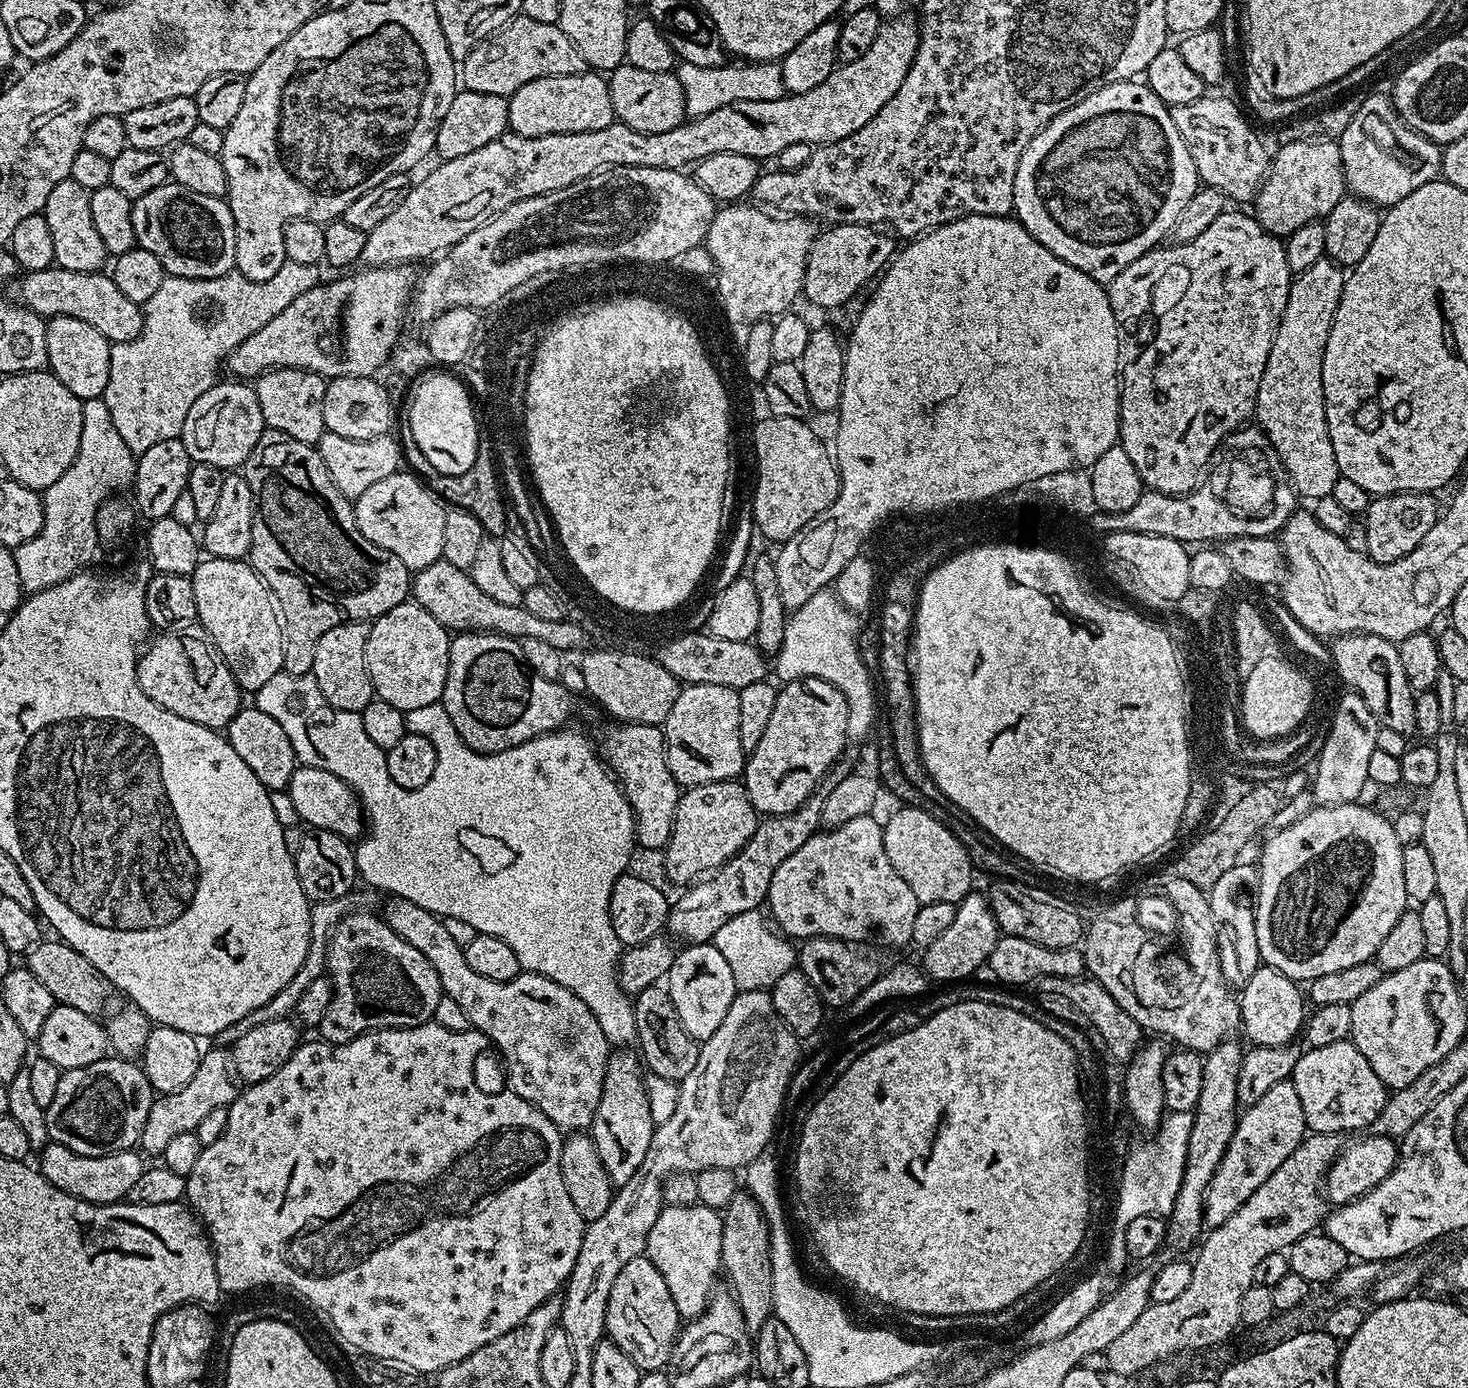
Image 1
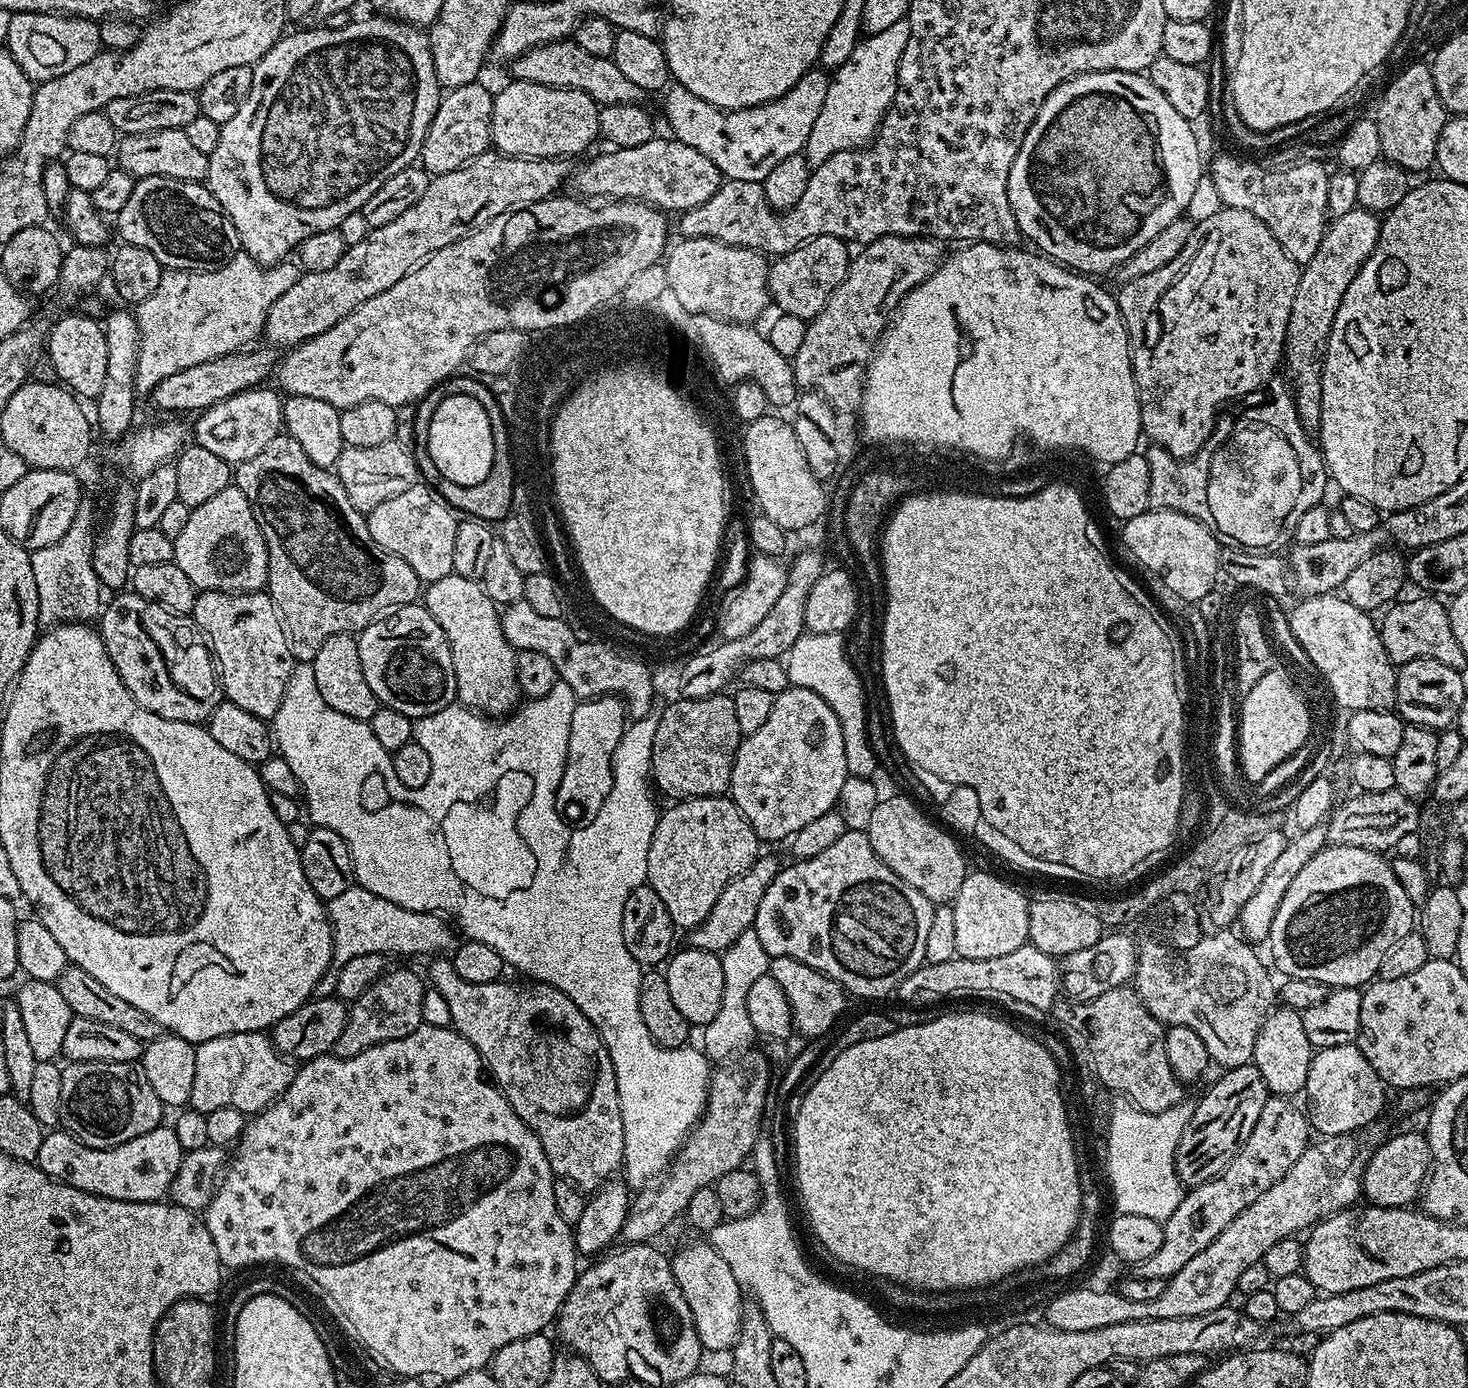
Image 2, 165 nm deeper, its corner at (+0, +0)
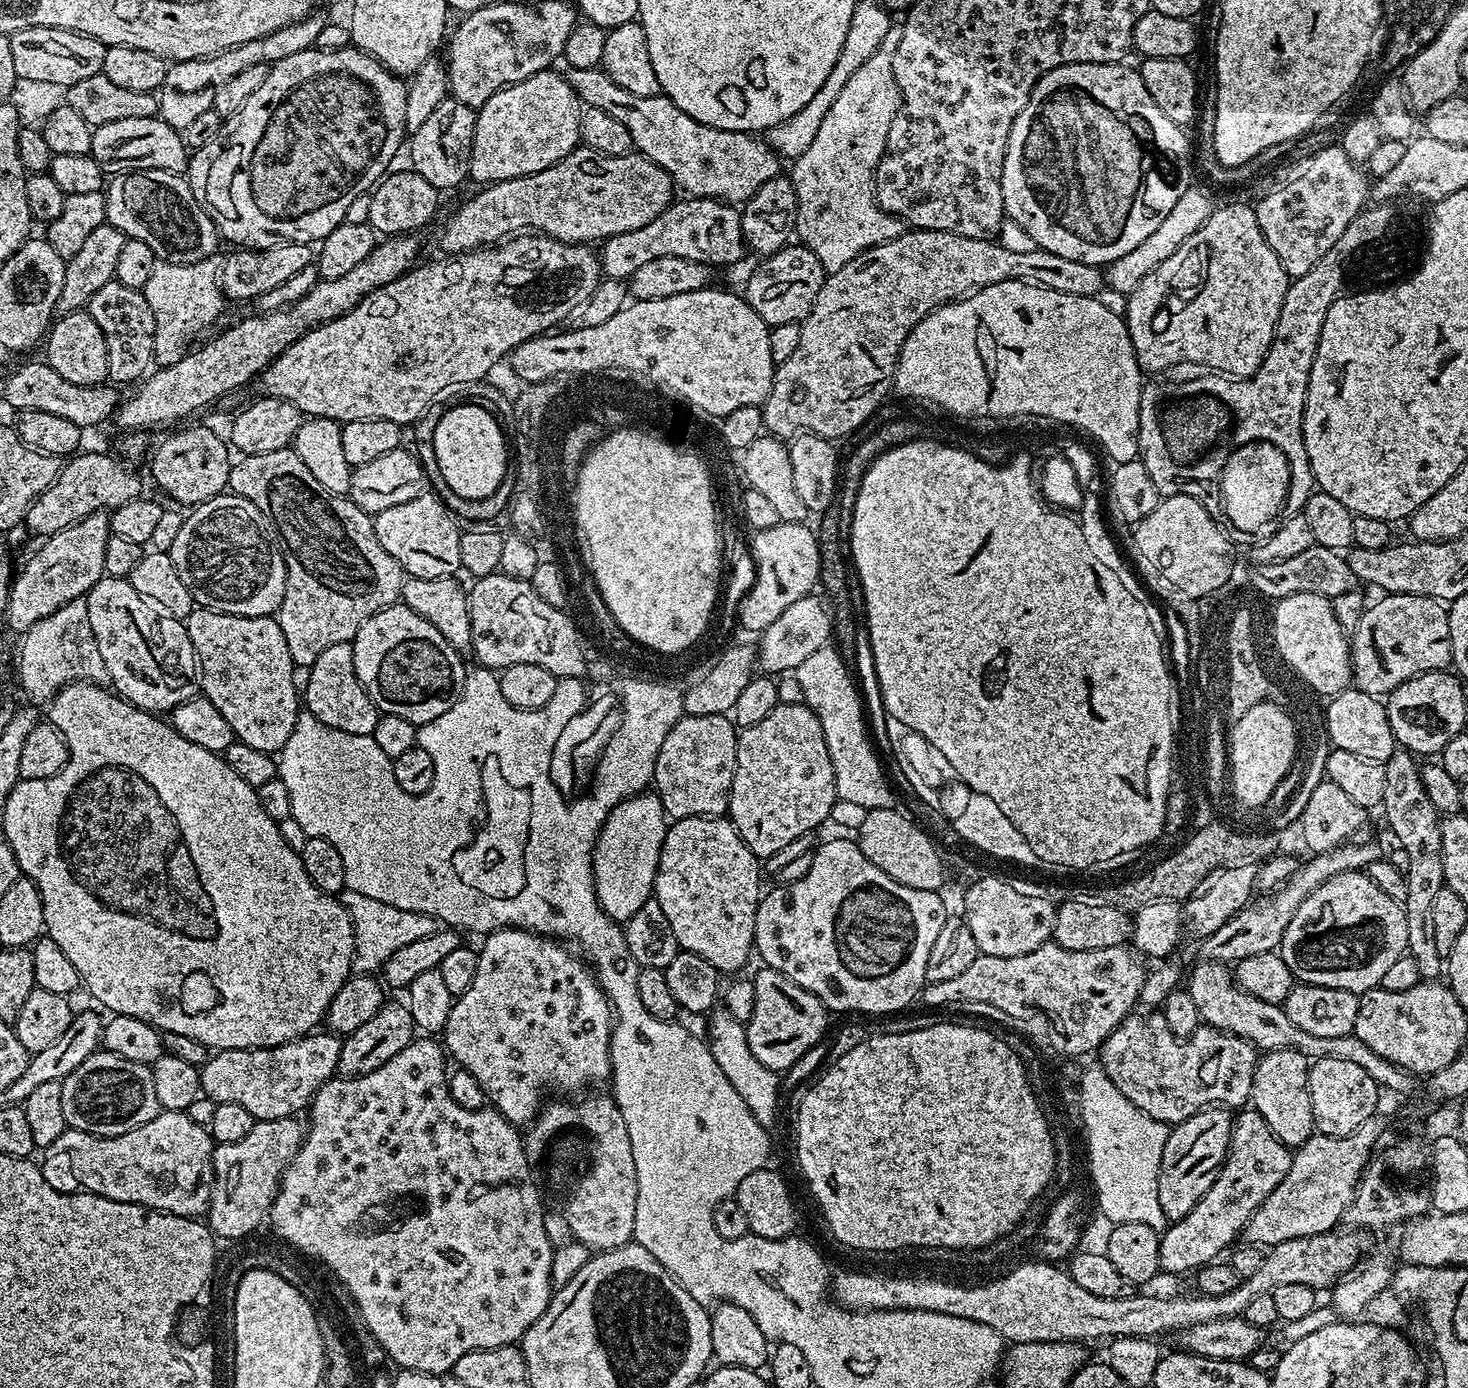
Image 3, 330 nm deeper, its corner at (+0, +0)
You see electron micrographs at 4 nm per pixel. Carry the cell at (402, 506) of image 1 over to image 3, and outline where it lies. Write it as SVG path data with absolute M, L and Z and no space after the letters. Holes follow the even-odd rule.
M425 494L402 502L402 506L390 506L390 510L375 513L374 523L378 542L382 542L386 554L394 557L409 577L442 579L455 577L461 571L458 542L462 528L439 496Z

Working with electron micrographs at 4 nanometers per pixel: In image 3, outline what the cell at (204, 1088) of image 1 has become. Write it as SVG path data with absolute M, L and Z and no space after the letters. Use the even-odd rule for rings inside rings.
M320 1030L315 1034L309 1034L297 1040L286 1042L282 1046L222 1048L213 1051L200 1068L201 1093L209 1096L215 1104L234 1102L238 1106L243 1106L245 1110L250 1110L250 1114L254 1114L256 1121L277 1120L287 1116L295 1117L297 1114L303 1113L311 1105L314 1094L318 1089L336 1076L341 1043L341 1037L327 1030Z

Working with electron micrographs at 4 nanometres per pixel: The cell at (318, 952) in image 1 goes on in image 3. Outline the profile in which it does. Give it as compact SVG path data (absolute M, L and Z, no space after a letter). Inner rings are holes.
M345 889L339 895L339 901L351 914L355 928L355 952L352 959L353 975L371 975L379 971L385 961L393 956L399 947L429 937L438 930L437 921L430 915L410 910L401 910L376 898L369 898L358 891Z

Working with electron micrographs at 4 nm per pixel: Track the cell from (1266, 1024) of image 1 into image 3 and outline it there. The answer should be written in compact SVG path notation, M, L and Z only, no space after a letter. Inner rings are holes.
M1274 1048L1257 1059L1252 1083L1251 1107L1274 1130L1274 1134L1289 1148L1296 1150L1314 1134L1312 1107L1308 1093L1310 1061L1297 1048Z

